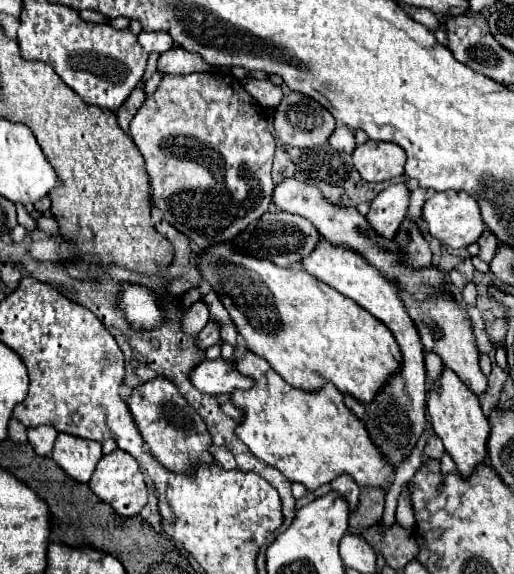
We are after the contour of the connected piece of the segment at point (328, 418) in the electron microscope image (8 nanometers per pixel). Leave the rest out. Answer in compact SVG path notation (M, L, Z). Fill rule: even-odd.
M246 353L234 367L254 381L254 387L230 393L232 405L242 413L236 437L254 457L276 467L288 481L306 485L308 491L330 483L342 473L348 473L360 487L384 487L392 483L394 469L384 463L364 423L344 405L344 397L334 385L322 385L316 391L296 389L254 353Z

